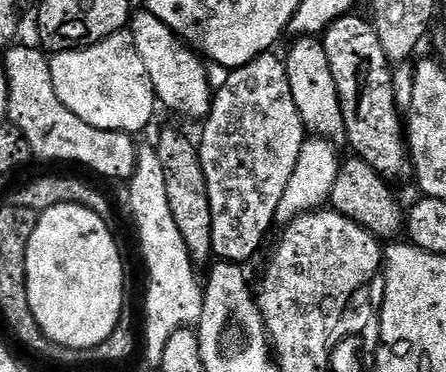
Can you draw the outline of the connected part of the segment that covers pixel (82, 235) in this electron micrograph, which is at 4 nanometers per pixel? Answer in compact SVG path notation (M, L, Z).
M79 204L52 206L34 220L34 229L26 247L26 301L39 333L59 349L101 348L123 319L122 256L110 228L93 208Z

